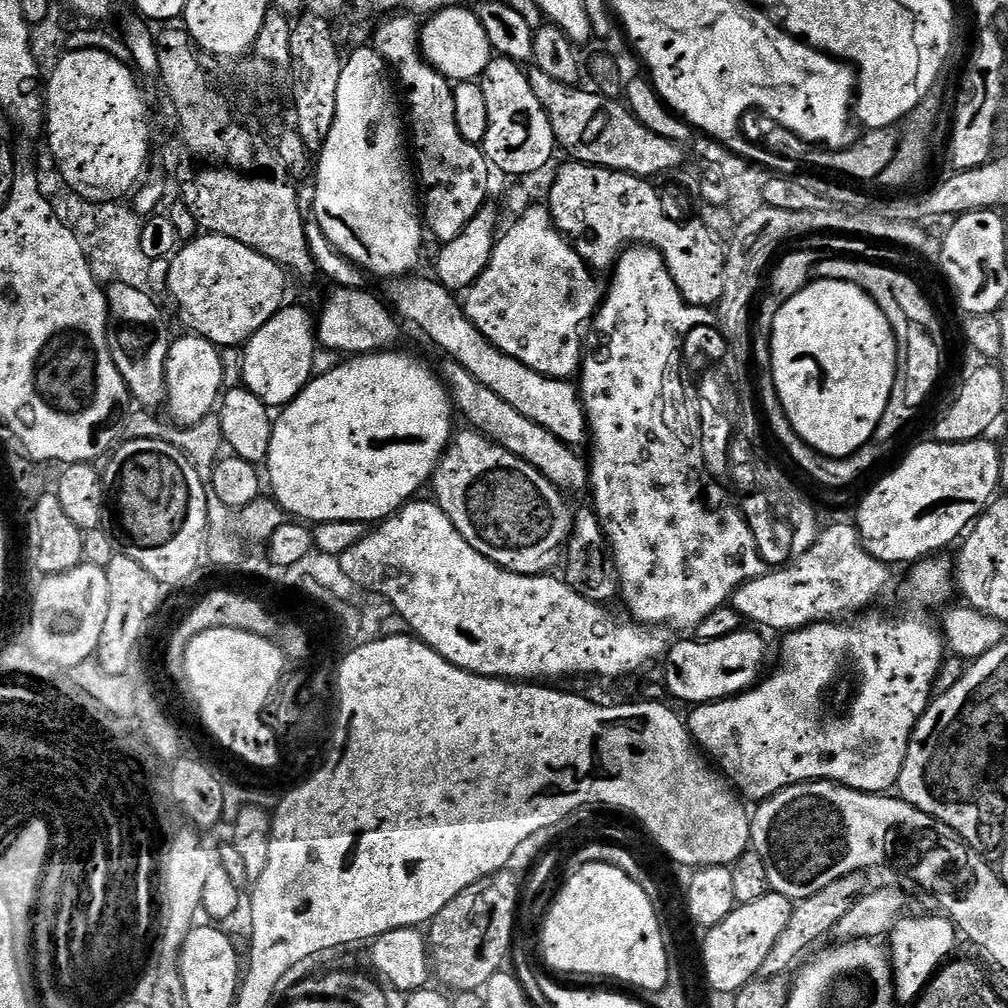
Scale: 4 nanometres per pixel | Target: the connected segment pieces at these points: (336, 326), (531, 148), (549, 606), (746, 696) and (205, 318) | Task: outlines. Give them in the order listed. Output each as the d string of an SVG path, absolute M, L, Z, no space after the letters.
M336 286L331 290L333 292L324 300L320 320L318 316L314 324L314 335L323 347L354 357L370 352L382 352L395 345L392 343L399 338L399 326L401 327L401 325L398 323L393 309L383 299L380 301L374 293L368 292L369 290L364 288Z
M496 56L486 66L478 83L482 94L486 94L486 111L490 114L490 126L486 126L482 145L489 165L508 176L528 176L531 172L542 171L558 152L558 145L548 112L542 102L538 102L527 71L517 61Z
M413 499L405 504L396 515L377 523L369 531L366 538L362 538L354 546L350 546L350 550L346 550L346 554L339 556L339 560L342 570L351 581L357 583L359 587L366 591L376 592L378 595L384 596L390 603L393 603L396 607L396 614L403 616L409 623L411 631L424 643L429 644L439 656L446 658L454 666L458 666L467 672L473 672L476 676L503 678L509 682L532 682L535 680L552 682L555 681L552 680L555 676L624 676L627 672L636 672L639 668L646 667L651 660L657 659L656 661L659 661L667 653L670 647L667 631L653 630L651 627L641 626L635 622L619 624L607 612L609 609L605 605L596 604L593 600L582 598L582 594L578 594L570 585L565 584L563 579L556 577L555 580L555 575L520 576L517 572L500 568L494 562L487 560L482 554L478 554L478 550L474 550L474 546L470 546L470 542L466 542L466 538L462 538L462 534L458 534L454 522L450 522L450 518L446 518L446 514L436 503L431 499L420 499Z
M872 610L867 614L845 619L843 622L810 624L806 628L798 628L794 632L787 633L781 640L784 641L780 644L780 665L773 672L771 669L763 679L753 684L747 692L741 692L739 696L729 696L726 700L713 700L710 704L698 704L689 711L692 713L686 716L688 731L692 733L693 741L698 745L699 751L727 777L731 787L748 802L768 800L792 784L808 781L832 781L853 788L854 791L868 793L884 794L895 789L902 774L902 766L906 762L906 750L912 731L916 729L916 723L920 721L933 699L932 687L946 659L946 641L941 629L937 625L935 628L934 625L927 624L920 616L900 616L897 620L883 620L876 610Z
M197 235L171 257L171 263L166 292L172 295L185 329L221 350L243 345L285 307L285 269L234 238Z

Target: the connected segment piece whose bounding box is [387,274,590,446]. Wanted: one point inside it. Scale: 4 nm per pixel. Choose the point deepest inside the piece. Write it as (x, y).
(555, 404)

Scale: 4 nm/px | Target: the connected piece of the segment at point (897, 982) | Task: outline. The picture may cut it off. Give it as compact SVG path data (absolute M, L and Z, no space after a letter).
M909 915L907 918L901 918L897 920L896 927L890 933L892 979L897 1001L915 1001L956 948L956 938L958 939L956 925L950 921L948 916L937 915L912 917Z

